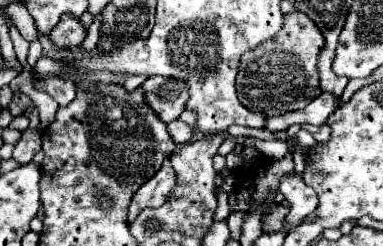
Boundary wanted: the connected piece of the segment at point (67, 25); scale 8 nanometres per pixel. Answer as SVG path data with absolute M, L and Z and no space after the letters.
M62 16L58 26L50 32L50 42L58 48L74 48L80 46L80 42L86 38L86 28L82 28L78 18L72 16Z

